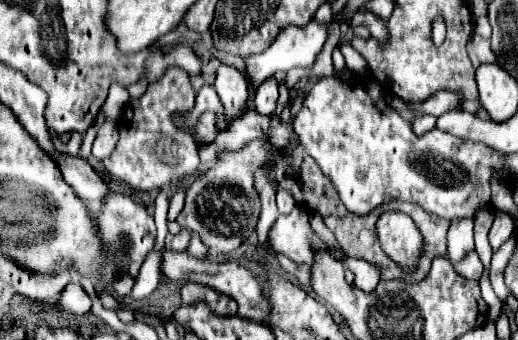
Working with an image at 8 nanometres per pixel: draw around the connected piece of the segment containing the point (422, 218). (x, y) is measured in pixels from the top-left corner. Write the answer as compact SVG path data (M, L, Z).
M409 204L409 216L415 220L417 228L425 236L425 256L421 258L421 268L409 276L409 282L421 282L429 274L431 262L435 256L445 256L447 252L447 230L449 230L449 220L441 220L437 216L427 214L421 206Z

